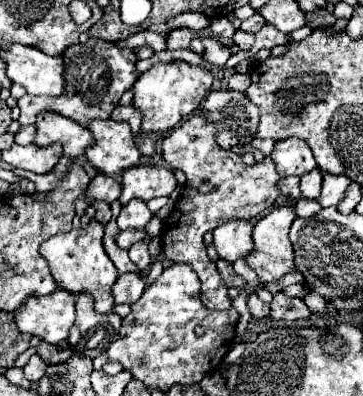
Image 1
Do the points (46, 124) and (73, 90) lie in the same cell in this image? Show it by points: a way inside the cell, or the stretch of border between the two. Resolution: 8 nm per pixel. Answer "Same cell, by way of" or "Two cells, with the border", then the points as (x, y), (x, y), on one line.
Two cells, with the border (35, 124), (35, 120), (43, 112), (51, 111), (52, 113), (69, 117), (82, 127), (88, 128)

